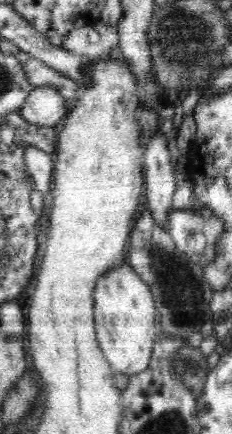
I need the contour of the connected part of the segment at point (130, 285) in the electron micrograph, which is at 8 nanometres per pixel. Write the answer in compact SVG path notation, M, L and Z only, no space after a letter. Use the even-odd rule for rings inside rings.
M128 261L112 266L101 278L98 278L94 288L94 323L99 348L110 362L111 368L118 373L132 377L143 372L151 362L154 342L158 339L158 324L156 323L156 308L152 292L140 278L140 274L132 268Z

